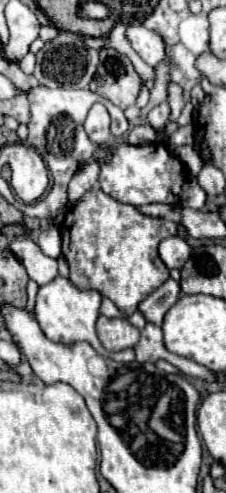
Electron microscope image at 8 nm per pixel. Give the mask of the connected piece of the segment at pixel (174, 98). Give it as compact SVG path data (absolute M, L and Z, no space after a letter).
M169 79L169 83L167 83L167 103L171 105L169 121L177 121L185 103L183 103L183 87L179 83L175 83L173 79Z

